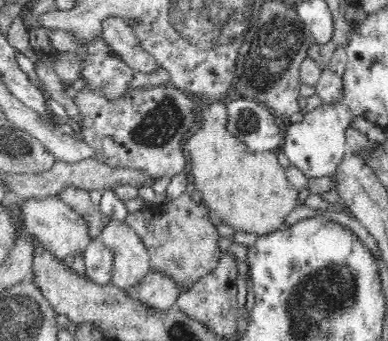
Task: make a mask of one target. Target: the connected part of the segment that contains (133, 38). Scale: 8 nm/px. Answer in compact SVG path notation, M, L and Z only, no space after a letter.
M108 17L102 23L102 38L132 69L142 73L152 73L158 69L154 57L139 46L137 35L121 17Z

